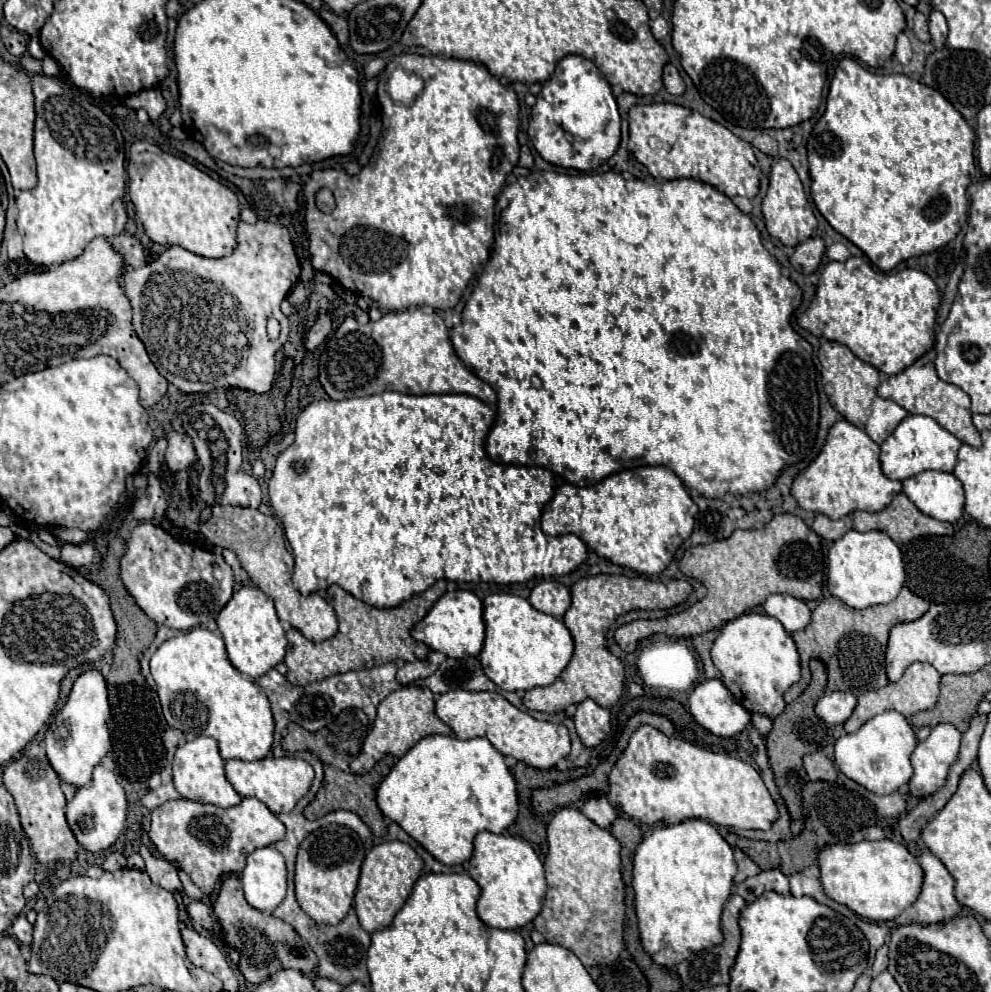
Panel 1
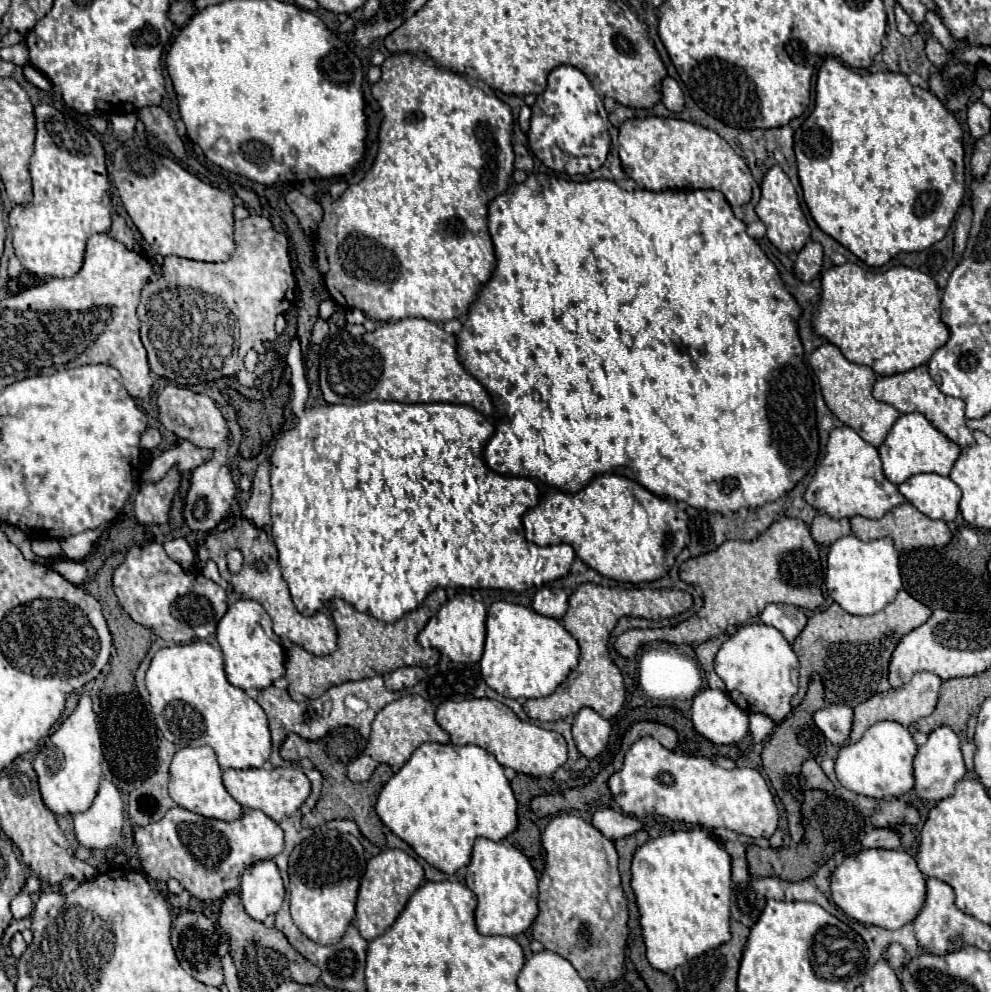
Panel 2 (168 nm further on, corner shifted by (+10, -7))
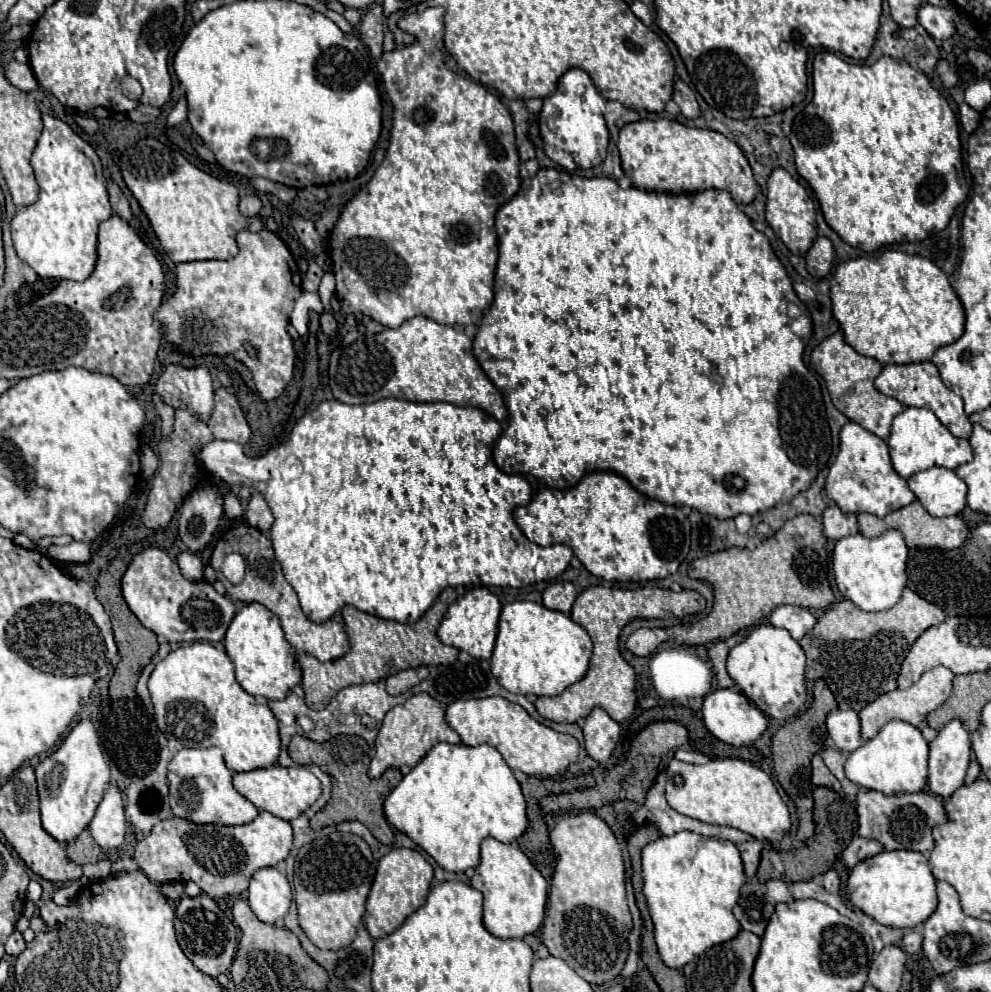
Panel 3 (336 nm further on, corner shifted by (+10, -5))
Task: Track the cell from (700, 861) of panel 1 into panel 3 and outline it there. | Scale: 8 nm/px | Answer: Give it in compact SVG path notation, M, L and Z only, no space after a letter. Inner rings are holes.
M677 832L649 842L641 854L643 894L655 926L655 944L663 964L681 970L711 946L729 942L739 932L733 906L745 882L743 862L733 842L695 832Z

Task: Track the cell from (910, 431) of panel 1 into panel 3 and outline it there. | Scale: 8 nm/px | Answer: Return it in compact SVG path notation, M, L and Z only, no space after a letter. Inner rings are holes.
M905 408L891 426L891 436L887 440L889 444L889 454L891 454L891 464L893 470L901 478L909 478L921 470L933 468L933 466L943 466L949 470L955 470L957 466L971 462L973 452L969 446L969 440L955 438L941 422L939 418L927 410L927 408Z

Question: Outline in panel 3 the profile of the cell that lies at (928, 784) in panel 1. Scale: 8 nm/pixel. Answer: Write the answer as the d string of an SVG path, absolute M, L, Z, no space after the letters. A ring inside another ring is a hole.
M959 720L947 722L939 734L929 742L929 778L927 786L931 794L943 800L963 786L969 766L971 740Z

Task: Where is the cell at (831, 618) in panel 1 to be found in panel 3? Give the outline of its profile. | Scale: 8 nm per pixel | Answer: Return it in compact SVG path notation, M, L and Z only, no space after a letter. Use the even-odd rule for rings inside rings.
M909 588L903 590L901 600L883 612L859 610L853 602L841 600L819 616L815 628L799 642L807 656L807 680L823 678L833 692L841 710L859 712L877 696L897 688L899 666L913 646L913 642L935 624L941 624L945 614L939 606L919 598Z

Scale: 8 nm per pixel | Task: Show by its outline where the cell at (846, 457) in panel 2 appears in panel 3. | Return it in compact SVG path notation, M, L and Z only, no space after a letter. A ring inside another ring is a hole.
M847 422L839 432L839 454L829 468L823 492L843 512L851 512L851 514L867 512L879 518L915 500L915 494L909 490L907 482L891 466L887 442L867 432L855 422Z

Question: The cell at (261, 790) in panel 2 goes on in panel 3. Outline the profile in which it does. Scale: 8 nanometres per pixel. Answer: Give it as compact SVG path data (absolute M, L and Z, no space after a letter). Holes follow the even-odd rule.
M271 766L271 768L251 770L251 772L237 772L237 774L233 774L233 786L257 810L271 812L273 816L277 816L281 820L293 820L293 818L297 818L321 794L321 782L309 770L305 770L303 766L295 766L295 768Z

